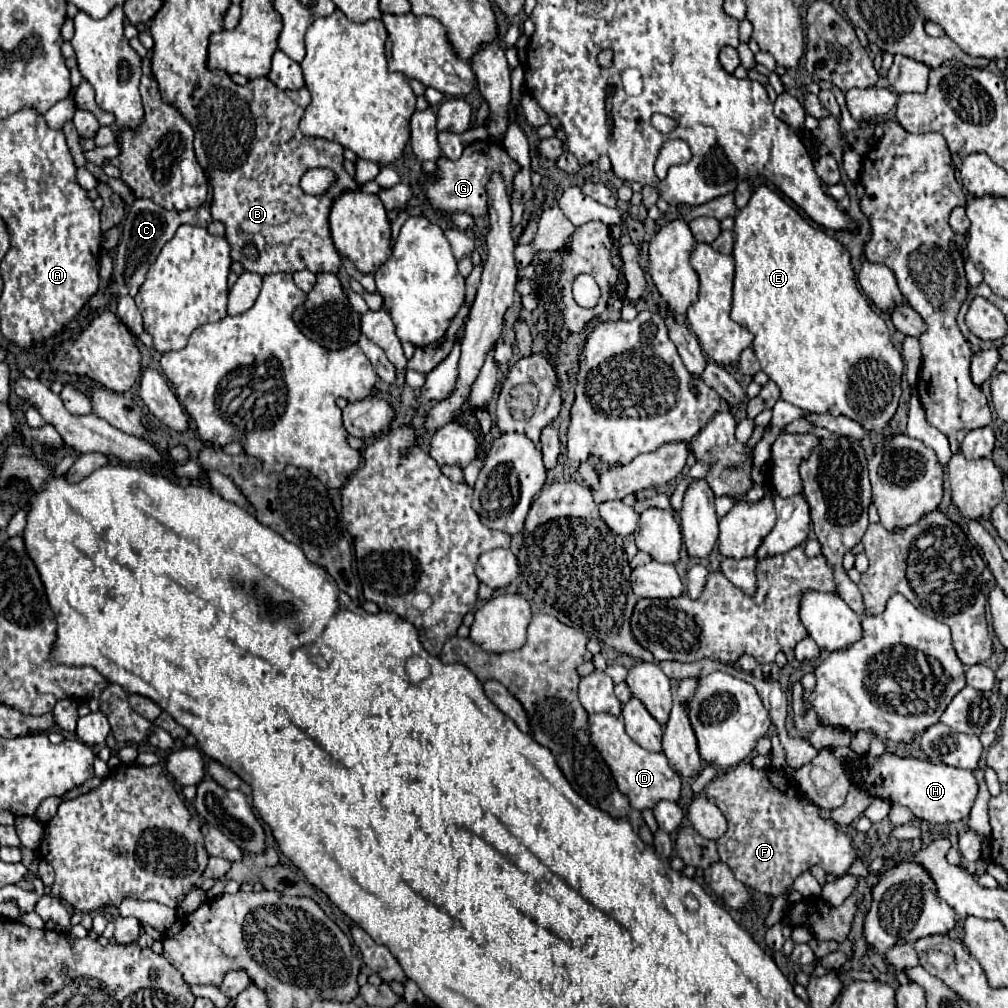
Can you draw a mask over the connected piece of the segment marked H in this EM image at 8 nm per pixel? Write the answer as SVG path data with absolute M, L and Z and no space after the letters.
M882 753L882 757L862 755L856 761L848 761L844 767L852 783L860 785L870 797L880 797L890 805L904 805L918 821L924 821L930 827L958 823L968 817L978 793L978 783L972 771L916 757L900 757L896 753Z

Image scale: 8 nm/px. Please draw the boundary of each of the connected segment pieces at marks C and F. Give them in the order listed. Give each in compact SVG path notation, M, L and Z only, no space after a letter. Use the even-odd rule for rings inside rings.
M136 199L130 205L130 211L126 215L124 221L124 229L122 229L122 241L118 243L116 249L116 261L114 261L114 273L112 273L112 281L114 285L110 287L112 295L130 295L136 297L138 289L144 283L146 271L152 265L152 261L156 259L156 255L160 253L160 249L174 237L176 229L180 225L198 225L198 227L208 227L212 223L212 215L208 207L198 207L198 209L188 209L188 211L166 211L160 205L148 201L148 199Z
M742 761L712 779L706 785L706 795L728 821L726 835L716 841L720 861L754 891L788 899L796 877L812 865L820 865L828 875L844 877L852 863L860 859L850 837L832 819L820 817L820 807L798 795L790 779L772 767L756 769Z

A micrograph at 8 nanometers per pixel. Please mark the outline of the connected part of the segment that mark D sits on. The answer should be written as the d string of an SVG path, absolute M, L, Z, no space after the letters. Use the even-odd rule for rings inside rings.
M610 713L588 715L588 733L590 733L594 747L598 749L598 753L610 767L620 793L624 793L630 799L630 805L634 809L638 809L638 811L652 809L662 799L668 799L668 801L680 799L680 789L682 789L680 775L674 769L670 769L664 753L652 753L652 751L646 751L640 745L636 745L628 737L624 723L618 717L614 717Z

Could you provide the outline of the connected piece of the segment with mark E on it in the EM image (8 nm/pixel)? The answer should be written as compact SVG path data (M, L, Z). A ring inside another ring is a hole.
M760 185L748 205L744 209L738 211L736 215L736 225L734 225L734 235L736 235L736 245L732 251L732 257L736 261L736 277L734 277L734 301L732 301L732 319L736 323L740 323L744 329L748 329L750 333L754 333L754 343L752 349L760 361L762 371L768 375L770 381L774 381L780 389L780 399L788 401L804 411L810 413L832 413L834 417L844 415L860 425L864 425L866 431L872 431L876 435L884 435L884 431L888 429L898 403L900 403L900 379L902 379L902 371L904 371L904 361L902 355L896 351L896 347L890 341L890 333L888 327L884 323L884 319L880 315L876 315L866 299L866 295L858 289L856 281L854 281L854 269L850 265L850 253L844 249L844 245L830 233L826 233L824 229L818 229L814 225L810 225L794 207L790 207L778 193L774 193L772 189L768 189L766 185Z

